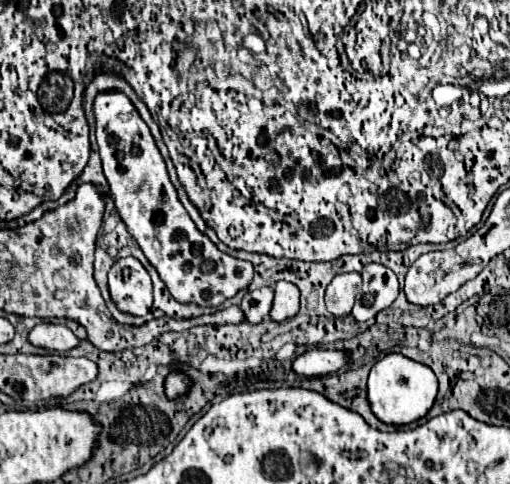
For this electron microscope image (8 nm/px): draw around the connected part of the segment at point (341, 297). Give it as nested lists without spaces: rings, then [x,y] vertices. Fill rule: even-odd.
[[[357,272],[337,274],[331,280],[331,284],[327,286],[327,292],[325,292],[325,304],[333,316],[345,318],[351,314],[355,296],[359,292],[359,282],[361,282],[361,276]]]

